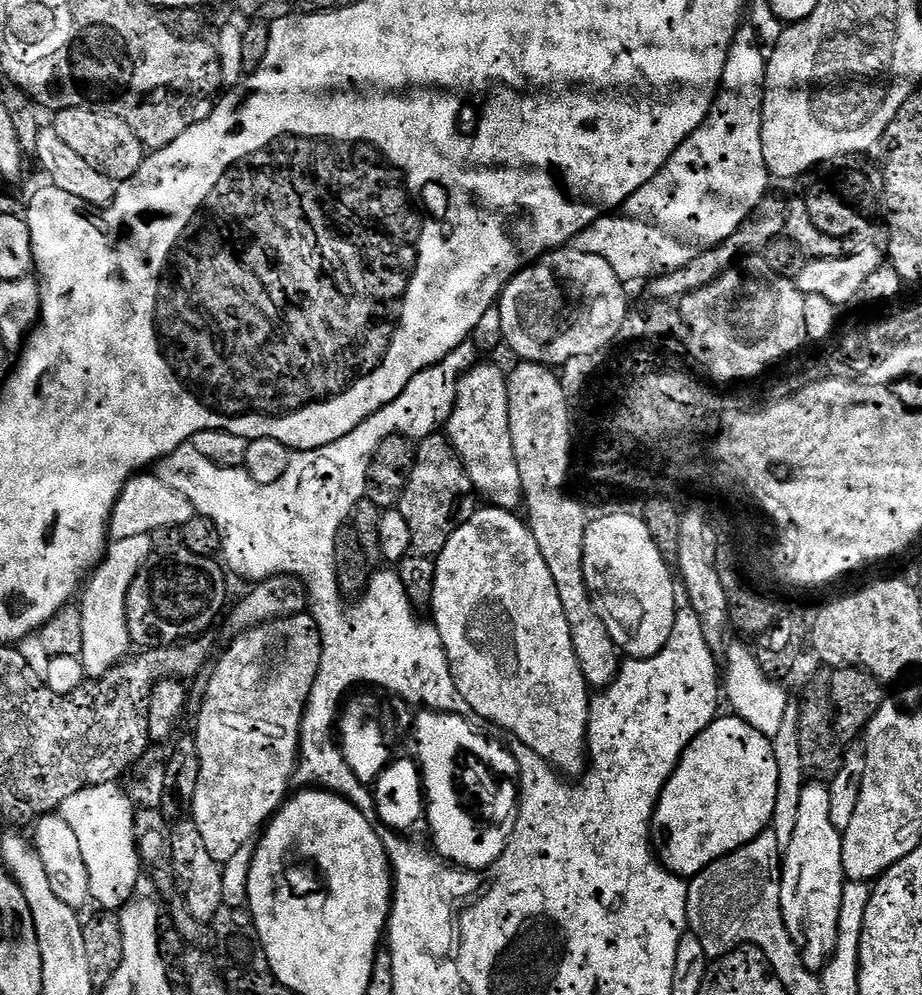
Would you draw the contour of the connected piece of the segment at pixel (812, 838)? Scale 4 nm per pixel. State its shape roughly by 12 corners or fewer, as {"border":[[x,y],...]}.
{"border":[[805,783],[782,852],[780,907],[823,973],[846,883],[828,784]]}

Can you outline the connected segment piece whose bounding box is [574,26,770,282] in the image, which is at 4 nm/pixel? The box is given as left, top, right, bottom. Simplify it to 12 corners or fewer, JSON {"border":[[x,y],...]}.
{"border":[[734,34],[708,117],[578,233],[622,281],[720,244],[764,201],[767,69]]}

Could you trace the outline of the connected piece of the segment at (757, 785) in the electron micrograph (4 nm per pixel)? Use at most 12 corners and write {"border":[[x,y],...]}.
{"border":[[721,715],[686,746],[650,843],[693,878],[772,822],[769,737]]}

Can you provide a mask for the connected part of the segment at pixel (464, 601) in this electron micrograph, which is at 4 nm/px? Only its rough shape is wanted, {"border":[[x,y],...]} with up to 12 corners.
{"border":[[515,511],[435,557],[454,686],[557,772],[586,768],[590,689]]}

